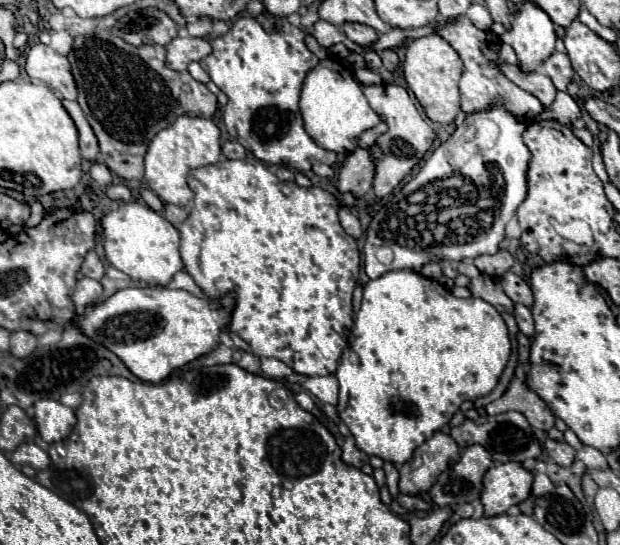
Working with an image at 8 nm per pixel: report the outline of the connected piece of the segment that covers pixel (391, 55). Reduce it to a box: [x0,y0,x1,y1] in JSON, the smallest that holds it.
[380,49,398,71]

